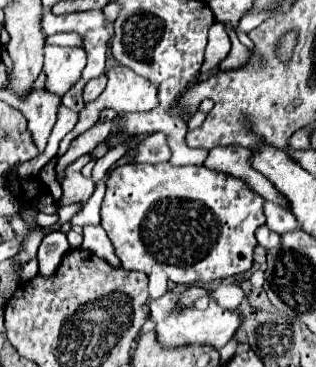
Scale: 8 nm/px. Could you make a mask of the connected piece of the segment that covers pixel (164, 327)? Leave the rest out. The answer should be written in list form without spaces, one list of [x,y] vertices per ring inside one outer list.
[[[191,286],[185,288],[183,292],[167,292],[165,296],[149,302],[149,310],[151,310],[151,318],[157,322],[157,340],[161,340],[161,344],[175,346],[175,344],[209,344],[213,348],[221,348],[225,346],[233,334],[237,332],[239,324],[241,324],[241,316],[237,310],[225,310],[221,308],[205,288],[199,286]]]

